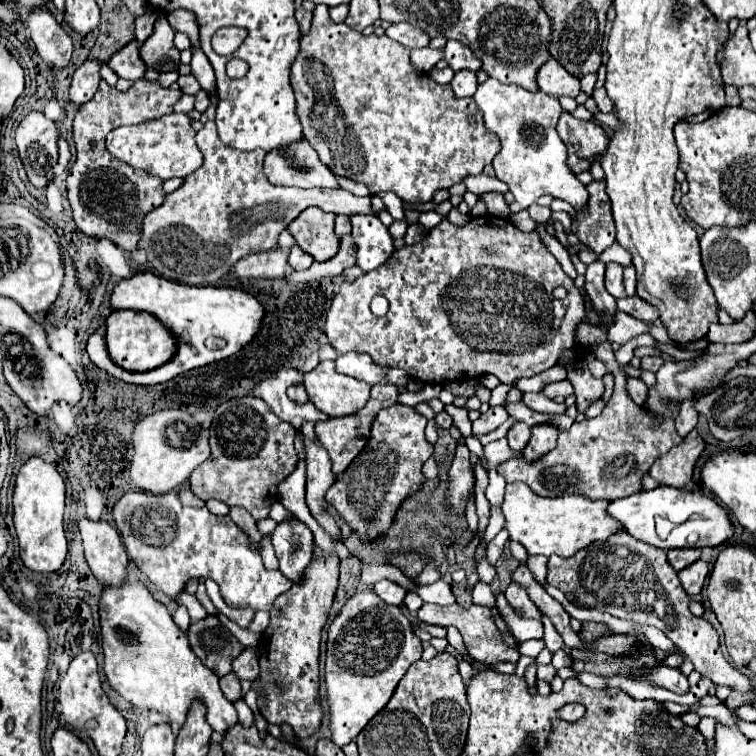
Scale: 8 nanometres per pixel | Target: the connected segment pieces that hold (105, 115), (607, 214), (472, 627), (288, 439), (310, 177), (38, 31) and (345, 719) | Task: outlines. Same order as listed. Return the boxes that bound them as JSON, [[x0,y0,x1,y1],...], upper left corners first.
[[67,79,183,251],[577,181,615,255],[419,603,519,665],[189,397,299,519],[265,139,337,189],[27,9,73,69],[325,595,421,747]]

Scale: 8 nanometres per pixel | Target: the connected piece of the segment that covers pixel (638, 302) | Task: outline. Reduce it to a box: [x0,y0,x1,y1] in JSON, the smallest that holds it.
[617,295,659,323]

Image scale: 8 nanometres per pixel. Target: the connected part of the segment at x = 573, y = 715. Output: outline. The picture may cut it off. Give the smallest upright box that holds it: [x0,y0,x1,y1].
[561,703,585,721]

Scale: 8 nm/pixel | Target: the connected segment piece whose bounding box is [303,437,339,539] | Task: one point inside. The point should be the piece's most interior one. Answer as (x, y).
(317, 463)

